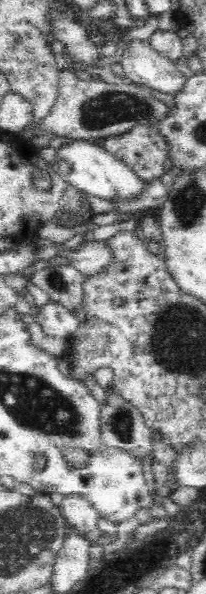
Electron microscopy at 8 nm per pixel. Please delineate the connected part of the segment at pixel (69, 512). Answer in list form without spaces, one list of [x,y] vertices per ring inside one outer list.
[[[70,493],[63,497],[59,508],[70,528],[82,530],[82,532],[90,532],[97,528],[100,517],[87,497],[79,493]]]

